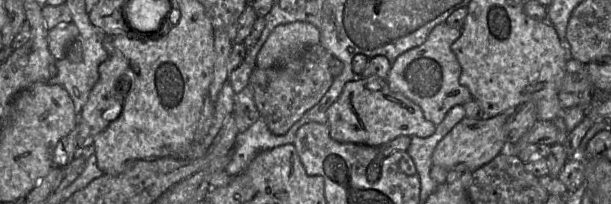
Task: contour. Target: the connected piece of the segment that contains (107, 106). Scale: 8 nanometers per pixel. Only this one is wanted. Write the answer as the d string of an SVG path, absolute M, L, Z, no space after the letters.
M105 36L103 46L107 52L107 59L99 65L99 79L90 91L87 103L79 115L78 148L92 145L95 137L119 117L125 97L132 86L130 64L123 54L114 47L111 36Z

